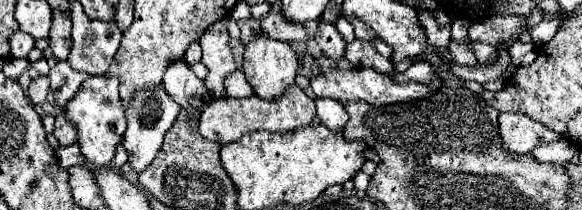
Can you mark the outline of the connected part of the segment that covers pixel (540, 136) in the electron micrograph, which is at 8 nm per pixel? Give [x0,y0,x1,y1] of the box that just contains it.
[499,112,563,154]

